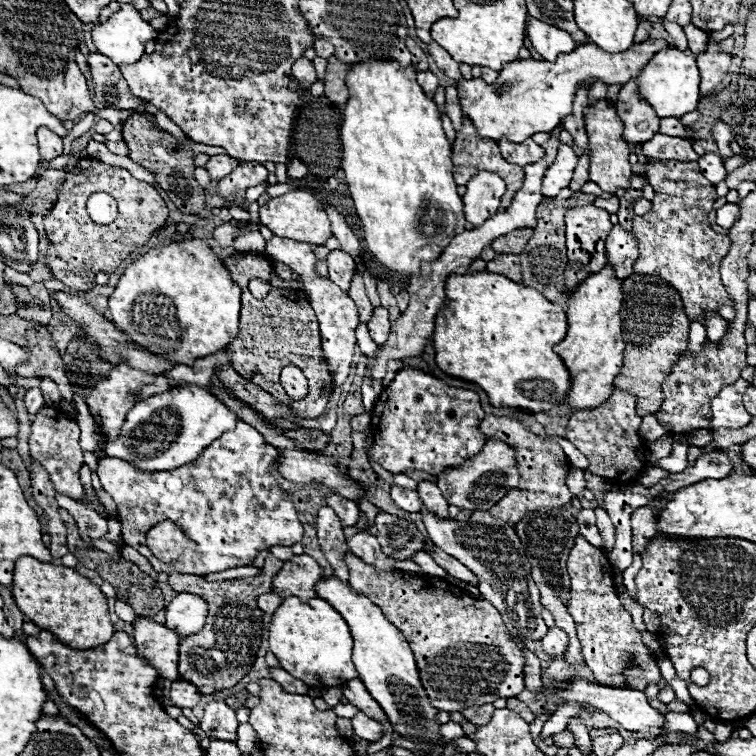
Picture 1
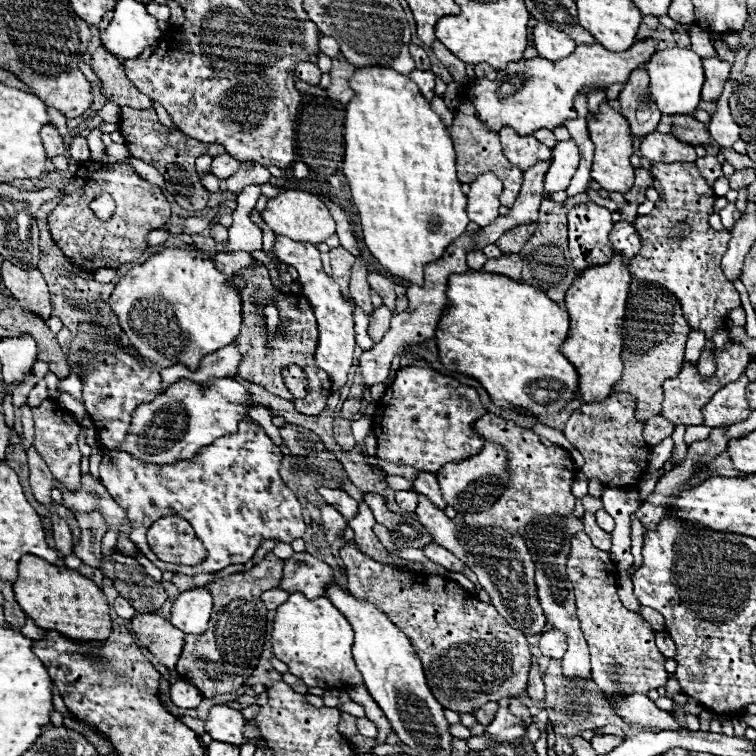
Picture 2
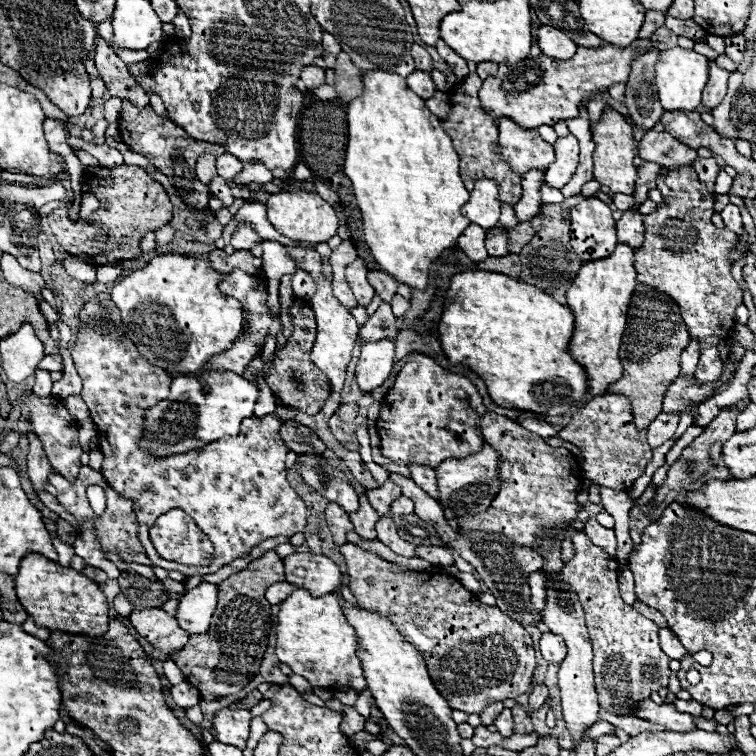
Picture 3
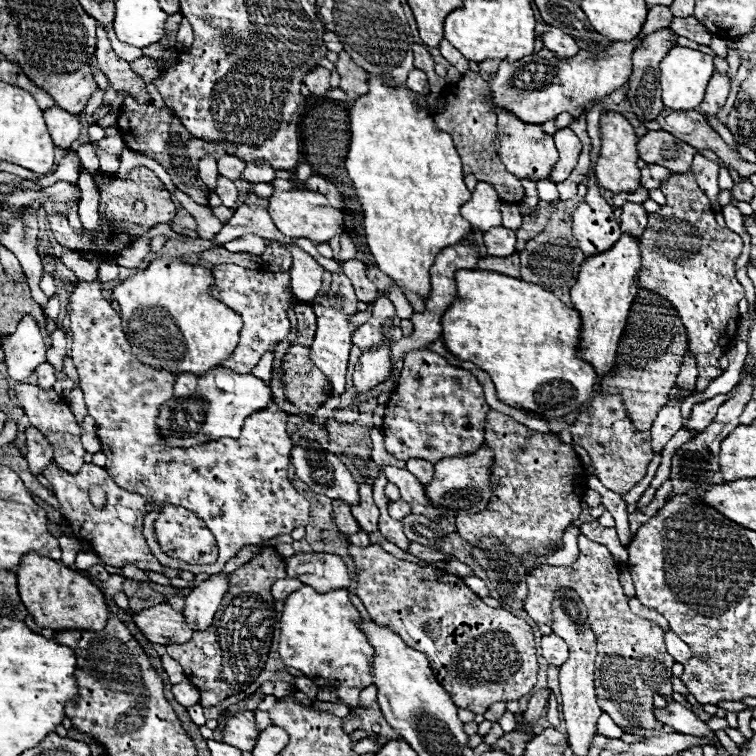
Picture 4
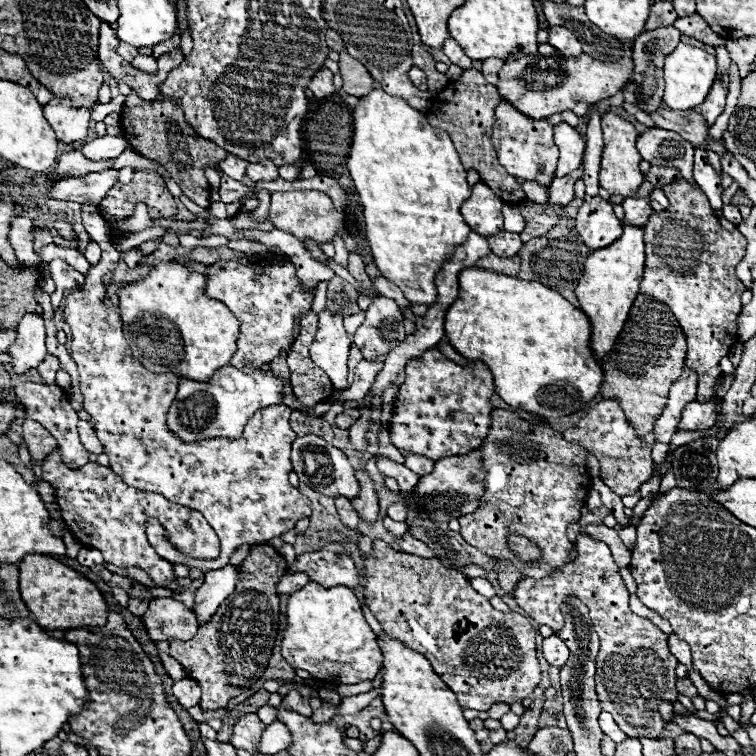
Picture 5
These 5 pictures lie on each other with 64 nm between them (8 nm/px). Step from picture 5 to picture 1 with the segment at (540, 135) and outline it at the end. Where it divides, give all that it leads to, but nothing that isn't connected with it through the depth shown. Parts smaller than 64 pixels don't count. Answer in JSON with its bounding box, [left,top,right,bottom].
[500,138,544,166]

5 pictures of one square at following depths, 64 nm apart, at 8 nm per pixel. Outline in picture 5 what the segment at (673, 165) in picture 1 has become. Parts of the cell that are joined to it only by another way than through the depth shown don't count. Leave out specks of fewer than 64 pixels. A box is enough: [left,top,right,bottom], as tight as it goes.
[640,178,746,402]

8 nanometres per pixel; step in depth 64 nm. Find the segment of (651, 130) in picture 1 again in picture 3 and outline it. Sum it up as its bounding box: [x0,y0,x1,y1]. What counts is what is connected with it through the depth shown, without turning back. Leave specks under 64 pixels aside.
[626,42,664,130]

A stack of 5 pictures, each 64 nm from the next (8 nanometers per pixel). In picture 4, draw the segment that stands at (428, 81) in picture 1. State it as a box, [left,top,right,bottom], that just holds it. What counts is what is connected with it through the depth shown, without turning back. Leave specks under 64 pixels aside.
[408,68,430,94]

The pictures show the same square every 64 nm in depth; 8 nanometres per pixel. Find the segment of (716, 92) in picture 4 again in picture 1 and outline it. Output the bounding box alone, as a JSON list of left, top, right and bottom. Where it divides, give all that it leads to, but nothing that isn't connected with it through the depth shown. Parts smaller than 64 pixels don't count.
[696,40,730,96]

